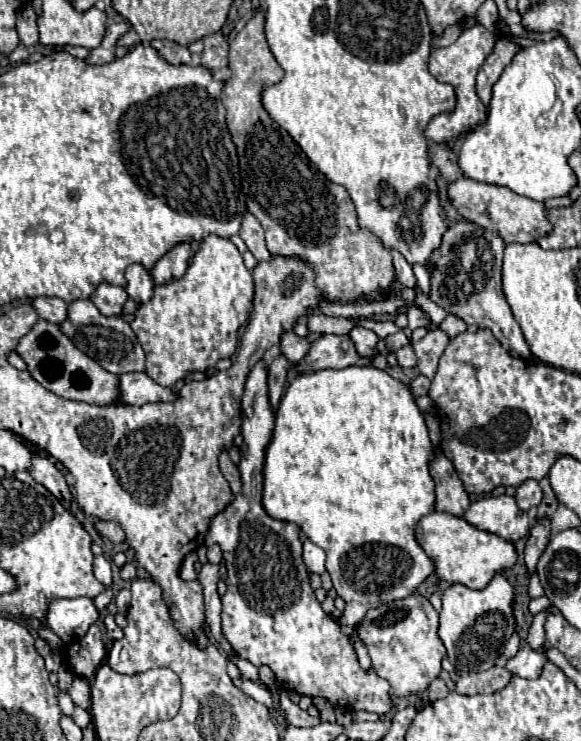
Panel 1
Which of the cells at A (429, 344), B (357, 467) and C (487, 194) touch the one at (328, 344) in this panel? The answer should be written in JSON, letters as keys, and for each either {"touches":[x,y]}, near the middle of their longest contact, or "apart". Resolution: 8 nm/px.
{"A":"apart","B":{"touches":[334,368]},"C":"apart"}

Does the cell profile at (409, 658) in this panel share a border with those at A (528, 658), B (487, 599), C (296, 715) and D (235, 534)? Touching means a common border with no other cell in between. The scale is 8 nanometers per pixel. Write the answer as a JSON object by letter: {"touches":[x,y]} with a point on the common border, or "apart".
{"A":"apart","B":{"touches":[439,636]},"C":"apart","D":{"touches":[385,679]}}

